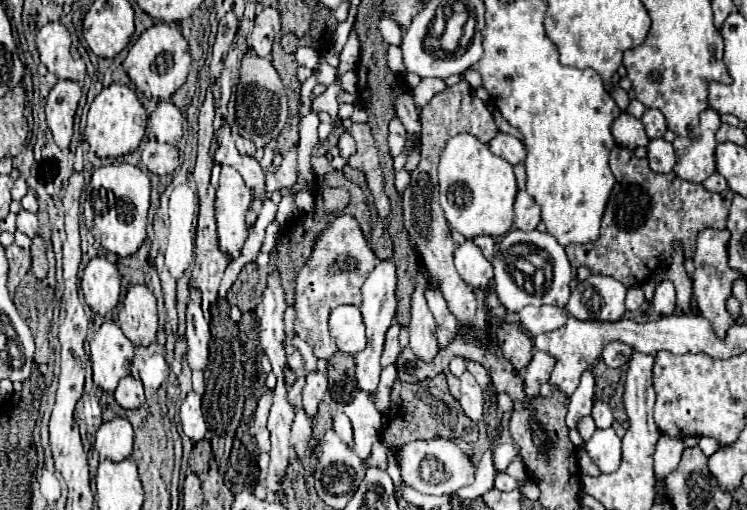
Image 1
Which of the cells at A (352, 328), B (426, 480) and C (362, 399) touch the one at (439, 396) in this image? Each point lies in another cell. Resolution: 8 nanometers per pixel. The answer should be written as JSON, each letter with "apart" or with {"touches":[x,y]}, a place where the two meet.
{"A":"apart","B":{"touches":[422,439]},"C":{"touches":[381,427]}}

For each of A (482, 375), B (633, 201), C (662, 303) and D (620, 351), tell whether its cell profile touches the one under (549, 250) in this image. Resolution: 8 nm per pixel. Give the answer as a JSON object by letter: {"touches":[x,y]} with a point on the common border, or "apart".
{"A":"apart","B":{"touches":[567,257]},"C":"apart","D":"apart"}

